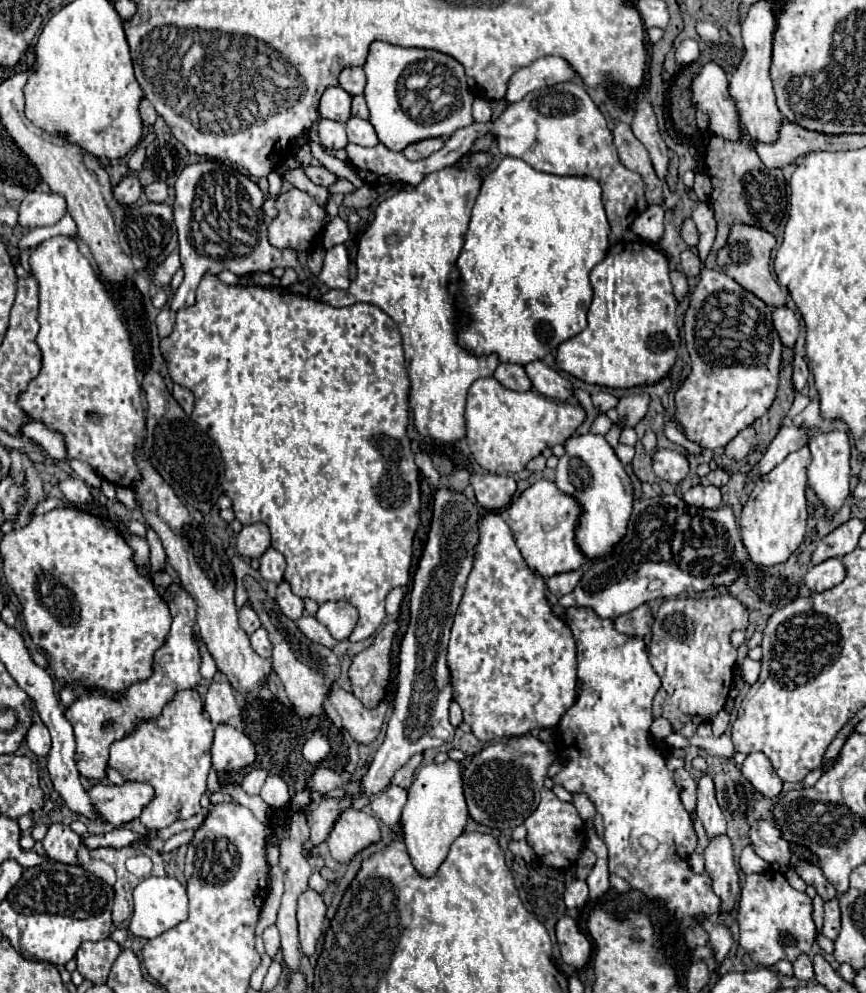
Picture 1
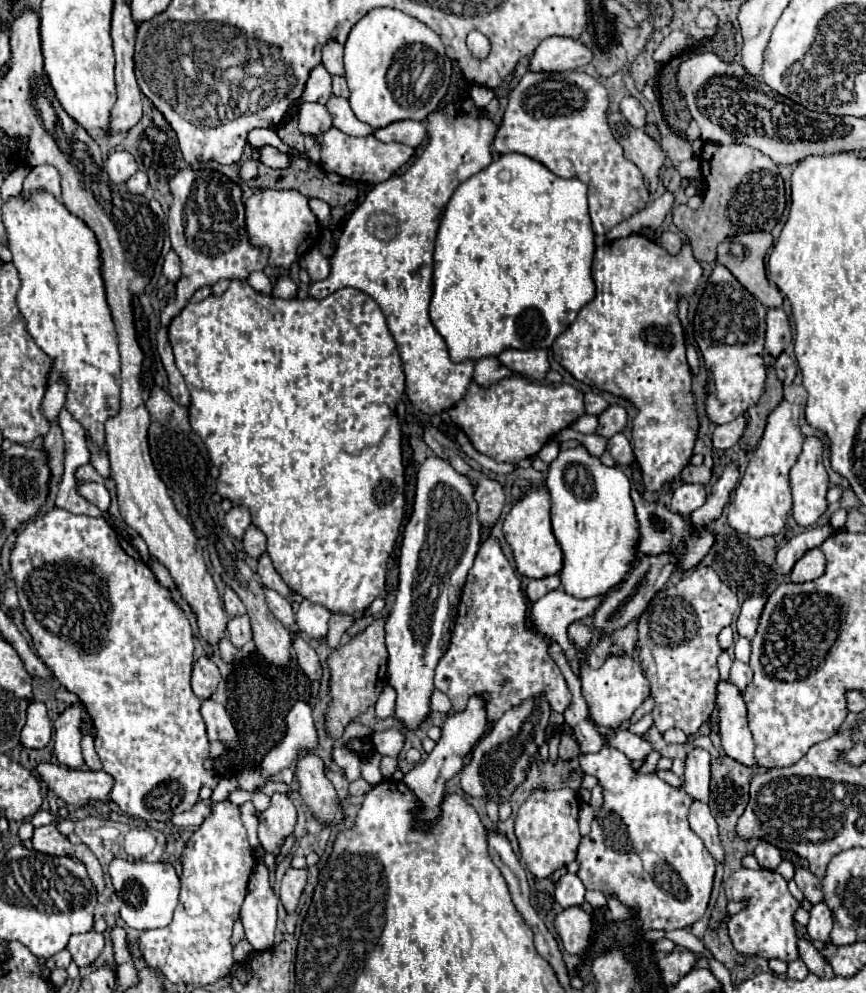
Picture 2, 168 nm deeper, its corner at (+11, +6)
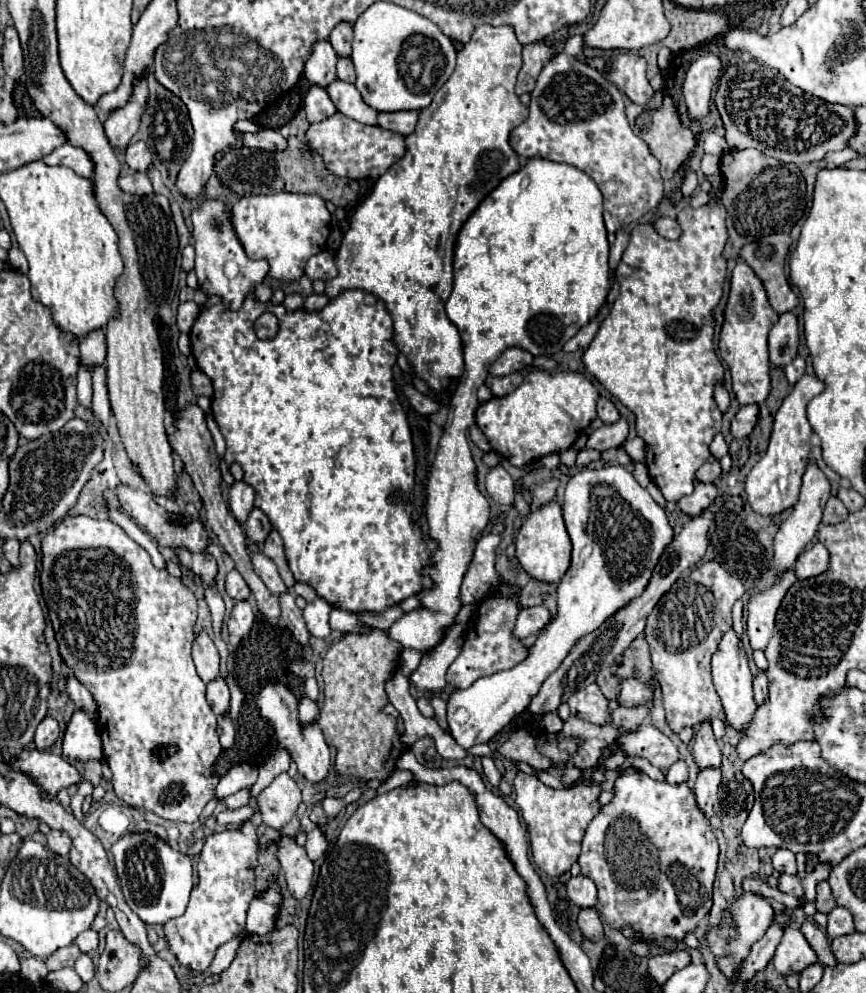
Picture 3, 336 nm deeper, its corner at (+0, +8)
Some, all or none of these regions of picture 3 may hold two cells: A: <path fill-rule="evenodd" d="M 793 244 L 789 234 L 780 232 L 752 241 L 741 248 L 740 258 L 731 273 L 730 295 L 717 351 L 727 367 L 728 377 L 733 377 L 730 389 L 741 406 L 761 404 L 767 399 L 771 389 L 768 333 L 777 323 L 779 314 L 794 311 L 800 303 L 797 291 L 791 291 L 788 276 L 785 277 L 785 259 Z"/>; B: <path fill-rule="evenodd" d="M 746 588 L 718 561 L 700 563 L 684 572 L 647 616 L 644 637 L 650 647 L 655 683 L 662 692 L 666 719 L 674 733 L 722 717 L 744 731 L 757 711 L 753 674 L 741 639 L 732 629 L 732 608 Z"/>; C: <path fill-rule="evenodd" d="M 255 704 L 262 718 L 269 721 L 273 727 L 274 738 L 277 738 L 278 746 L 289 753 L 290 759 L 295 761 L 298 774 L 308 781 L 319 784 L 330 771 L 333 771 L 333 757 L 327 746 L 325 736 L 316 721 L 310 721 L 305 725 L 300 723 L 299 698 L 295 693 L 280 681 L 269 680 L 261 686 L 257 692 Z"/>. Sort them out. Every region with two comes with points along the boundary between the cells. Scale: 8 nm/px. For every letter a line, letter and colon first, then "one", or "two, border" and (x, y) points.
A: two, border (739, 259), (742, 259), (758, 276), (764, 286), (770, 306), (778, 314)
B: two, border (731, 629), (729, 628), (721, 636), (710, 658), (711, 680), (724, 710)
C: one

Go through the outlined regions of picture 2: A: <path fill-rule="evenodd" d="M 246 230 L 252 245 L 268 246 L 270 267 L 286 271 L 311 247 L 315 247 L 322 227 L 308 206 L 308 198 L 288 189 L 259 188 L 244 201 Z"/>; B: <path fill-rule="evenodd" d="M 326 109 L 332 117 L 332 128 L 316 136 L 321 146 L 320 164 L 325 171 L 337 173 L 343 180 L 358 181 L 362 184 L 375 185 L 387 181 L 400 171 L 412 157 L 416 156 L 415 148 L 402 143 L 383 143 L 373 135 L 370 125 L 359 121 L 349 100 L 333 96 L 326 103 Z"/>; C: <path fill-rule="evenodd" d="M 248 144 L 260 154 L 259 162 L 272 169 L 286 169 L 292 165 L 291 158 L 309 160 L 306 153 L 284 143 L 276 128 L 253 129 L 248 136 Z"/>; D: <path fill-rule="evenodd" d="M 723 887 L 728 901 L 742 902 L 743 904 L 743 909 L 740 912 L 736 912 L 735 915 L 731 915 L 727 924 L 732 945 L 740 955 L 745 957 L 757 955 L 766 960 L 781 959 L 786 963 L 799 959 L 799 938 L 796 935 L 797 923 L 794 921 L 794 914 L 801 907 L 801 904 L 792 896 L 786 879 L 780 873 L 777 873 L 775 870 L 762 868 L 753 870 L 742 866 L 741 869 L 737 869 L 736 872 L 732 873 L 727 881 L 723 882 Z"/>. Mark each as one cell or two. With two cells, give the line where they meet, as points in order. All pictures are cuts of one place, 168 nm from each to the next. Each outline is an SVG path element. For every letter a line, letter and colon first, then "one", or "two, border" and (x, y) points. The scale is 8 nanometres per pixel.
A: one
B: two, border (332, 126), (353, 136), (372, 135)
C: two, border (256, 149), (260, 146), (269, 145), (291, 157)
D: one

